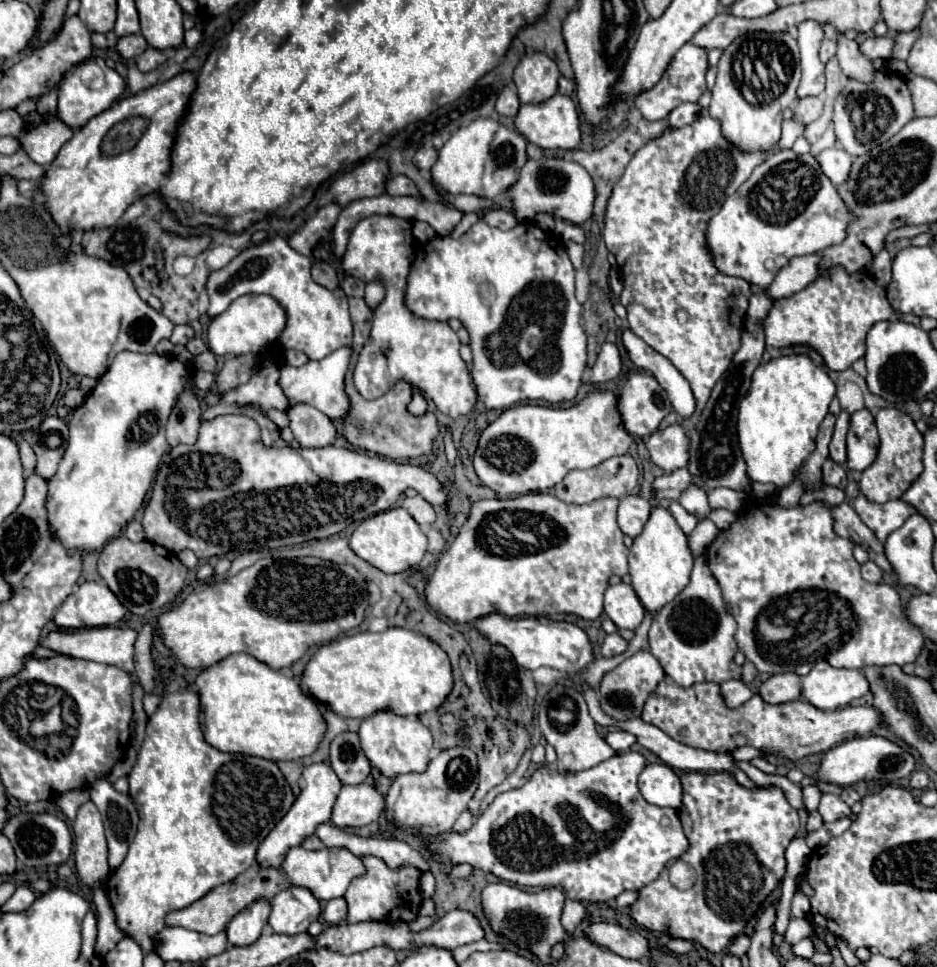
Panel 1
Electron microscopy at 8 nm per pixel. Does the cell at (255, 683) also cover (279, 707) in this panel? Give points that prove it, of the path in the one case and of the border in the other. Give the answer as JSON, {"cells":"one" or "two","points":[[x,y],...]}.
{"cells":"one","points":[[273,705]]}

